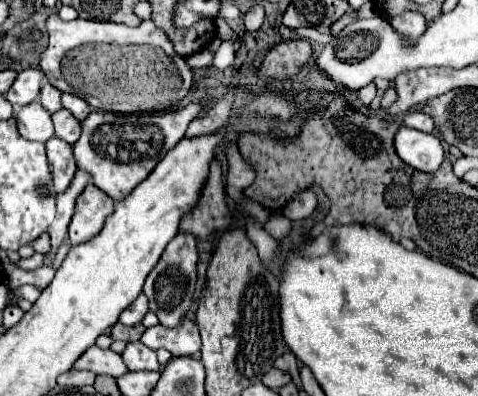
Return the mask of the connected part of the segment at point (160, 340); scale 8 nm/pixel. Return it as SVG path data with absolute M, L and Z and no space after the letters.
M183 318L183 324L177 328L165 326L147 328L141 336L141 342L151 350L165 348L173 356L193 356L201 350L199 328L193 322L189 322L189 318Z

